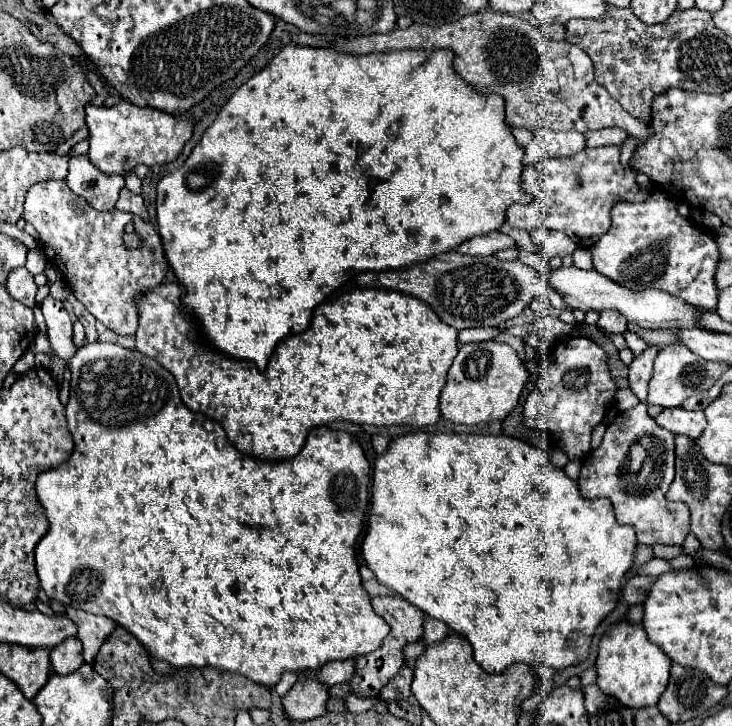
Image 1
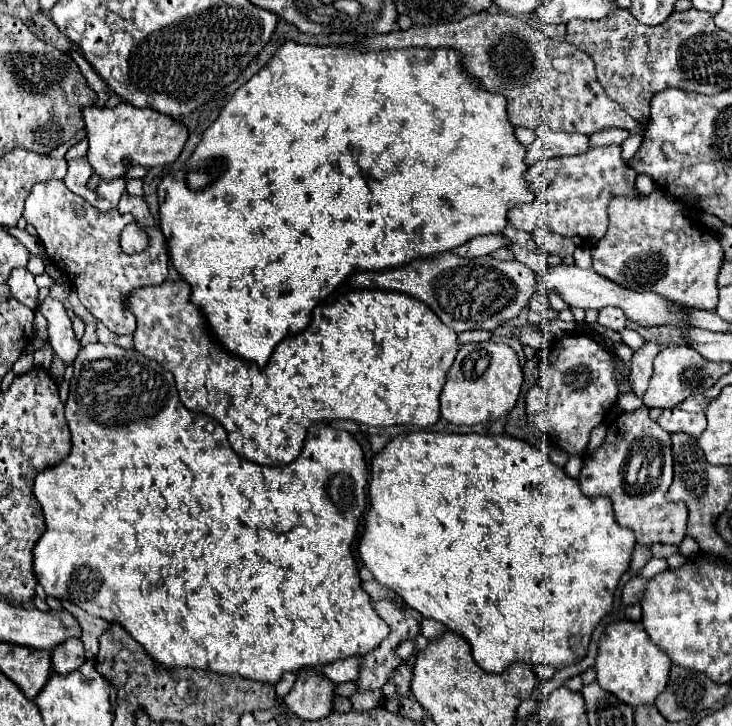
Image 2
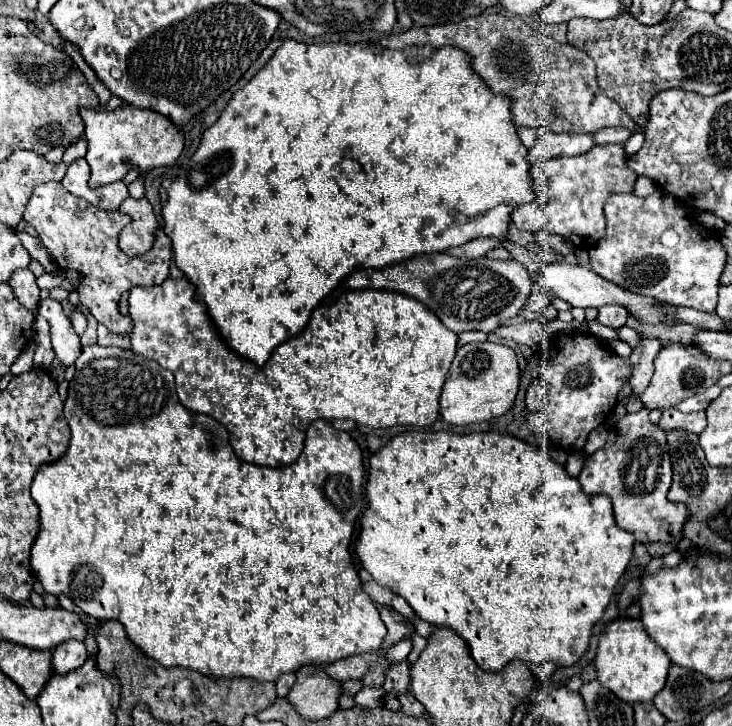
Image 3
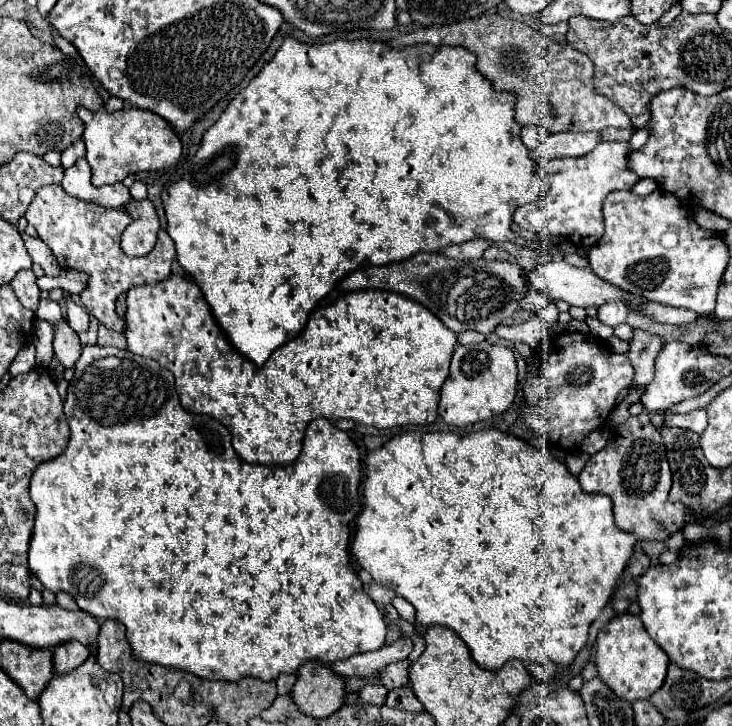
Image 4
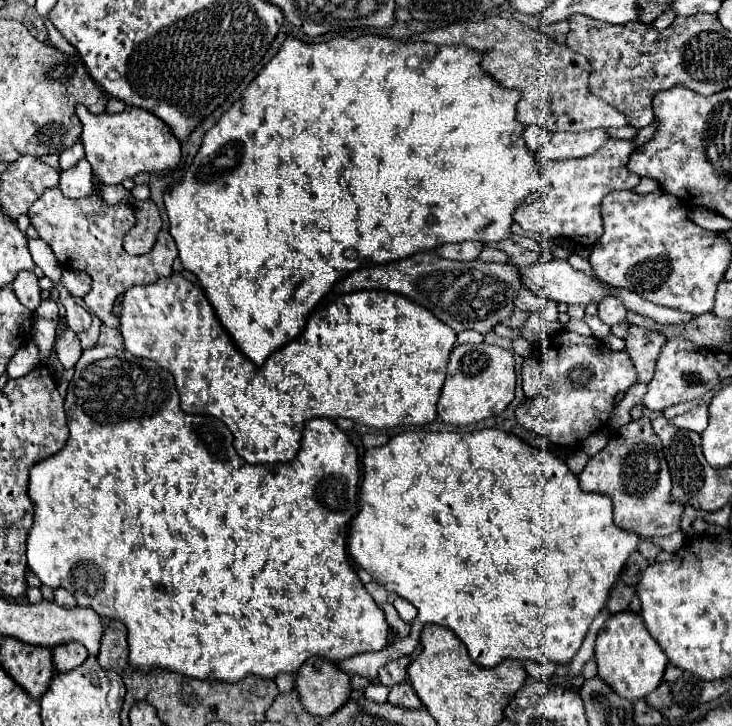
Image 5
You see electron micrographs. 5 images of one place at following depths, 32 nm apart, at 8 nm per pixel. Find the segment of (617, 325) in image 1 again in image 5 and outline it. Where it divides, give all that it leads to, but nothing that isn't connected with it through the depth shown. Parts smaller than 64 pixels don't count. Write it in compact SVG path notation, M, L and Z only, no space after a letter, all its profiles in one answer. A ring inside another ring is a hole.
M608 298L608 300L602 300L598 304L598 316L602 322L606 322L608 326L612 324L618 324L618 322L624 322L626 320L626 308L622 306L620 300L616 298Z

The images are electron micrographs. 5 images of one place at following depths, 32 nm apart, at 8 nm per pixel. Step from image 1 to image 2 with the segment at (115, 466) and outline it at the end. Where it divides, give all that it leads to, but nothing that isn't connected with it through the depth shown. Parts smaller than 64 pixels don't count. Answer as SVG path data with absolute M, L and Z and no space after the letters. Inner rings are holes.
M88 344L80 350L80 354L76 356L74 360L74 378L70 382L70 394L68 394L68 400L66 400L66 420L68 420L68 426L70 426L70 432L72 432L72 448L70 448L70 454L66 460L54 464L54 466L48 466L46 470L38 472L36 476L36 482L34 482L34 496L38 500L38 504L42 506L42 516L44 516L44 532L42 536L38 538L32 554L34 554L34 572L36 572L36 578L38 582L44 586L46 594L48 596L54 596L58 600L70 600L72 604L80 606L82 610L86 610L88 614L92 616L98 616L98 618L104 618L104 620L114 620L114 622L120 622L126 632L138 640L138 644L148 652L148 656L152 656L158 664L166 666L166 668L176 668L176 666L184 666L184 668L198 668L198 670L208 670L208 672L216 672L216 674L226 674L226 676L232 676L232 674L240 674L244 678L250 678L250 680L258 680L258 682L268 682L268 684L276 684L280 680L280 676L284 672L296 672L300 668L306 668L306 666L324 666L324 664L330 664L330 662L336 662L340 658L348 658L348 656L360 656L360 654L368 654L372 652L374 648L380 646L380 642L388 636L388 626L386 622L376 614L372 602L370 602L370 596L362 590L362 582L358 578L358 568L356 568L356 560L352 558L352 542L354 542L354 534L358 530L358 524L360 524L360 518L368 506L368 498L366 498L366 484L368 484L368 470L366 470L366 462L364 462L364 454L362 454L362 448L360 444L344 430L336 430L332 426L328 426L326 422L316 422L308 428L308 436L306 436L306 442L304 442L304 448L302 448L302 454L290 462L288 466L260 466L260 464L254 464L254 462L248 462L248 460L240 460L240 456L230 448L228 444L228 434L224 430L224 426L220 422L216 422L214 418L206 416L206 414L198 414L198 412L192 412L188 408L182 406L180 398L178 398L178 392L176 392L176 384L174 384L174 376L172 372L164 370L156 360L150 360L142 354L138 354L136 350L124 350L120 346L114 346L114 344Z

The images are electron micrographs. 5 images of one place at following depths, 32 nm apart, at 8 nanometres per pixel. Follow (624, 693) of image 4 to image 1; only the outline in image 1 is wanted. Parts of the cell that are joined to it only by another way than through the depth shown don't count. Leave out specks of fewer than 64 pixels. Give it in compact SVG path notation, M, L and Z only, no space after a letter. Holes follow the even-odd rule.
M618 622L612 624L598 644L598 658L596 658L596 670L602 692L612 694L622 704L630 708L642 708L642 706L654 706L660 698L660 694L668 686L668 674L670 674L672 660L648 640L642 624L632 622Z

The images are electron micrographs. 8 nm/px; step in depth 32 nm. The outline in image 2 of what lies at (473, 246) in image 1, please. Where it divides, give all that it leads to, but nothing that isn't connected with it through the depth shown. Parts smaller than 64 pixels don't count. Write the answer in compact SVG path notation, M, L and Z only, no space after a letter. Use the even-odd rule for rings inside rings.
M494 234L494 236L478 236L478 238L474 238L474 240L470 240L470 242L462 244L462 246L458 246L458 248L454 248L452 252L454 252L456 256L478 258L478 256L490 254L490 252L502 248L502 246L508 246L508 244L510 244L510 240L508 240L506 236L502 236L502 234L498 234L498 236L496 236L496 234Z

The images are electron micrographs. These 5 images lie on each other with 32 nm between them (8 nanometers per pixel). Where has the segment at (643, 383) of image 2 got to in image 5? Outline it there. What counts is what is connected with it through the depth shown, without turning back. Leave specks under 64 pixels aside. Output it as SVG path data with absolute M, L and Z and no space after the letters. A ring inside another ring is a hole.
M628 326L628 336L624 338L624 342L626 342L626 350L636 366L638 382L650 382L654 376L660 348L666 342L666 336L660 332L652 332L648 328Z

